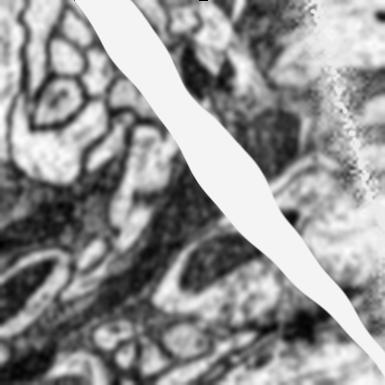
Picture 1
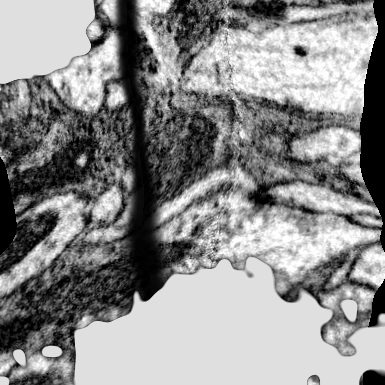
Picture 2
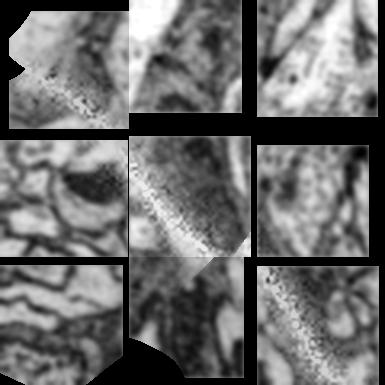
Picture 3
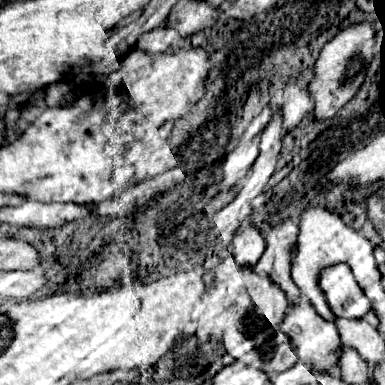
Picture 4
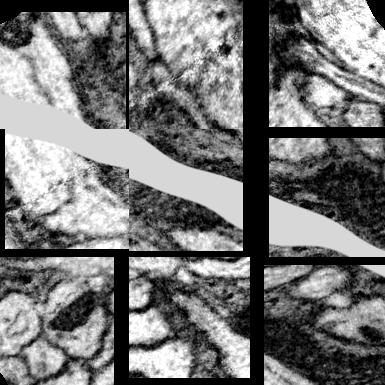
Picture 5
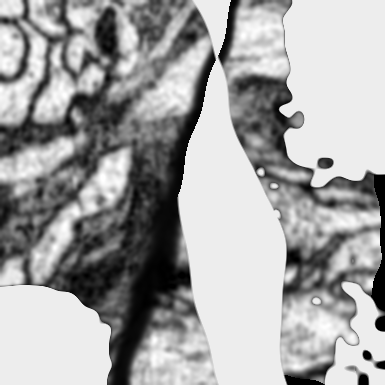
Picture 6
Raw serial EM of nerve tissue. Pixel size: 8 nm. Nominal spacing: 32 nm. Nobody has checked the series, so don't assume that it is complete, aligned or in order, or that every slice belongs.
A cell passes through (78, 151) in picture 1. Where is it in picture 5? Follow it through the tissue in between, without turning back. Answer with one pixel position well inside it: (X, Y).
(169, 365)

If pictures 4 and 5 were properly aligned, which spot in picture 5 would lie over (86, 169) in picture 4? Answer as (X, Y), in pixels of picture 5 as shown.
(187, 32)

